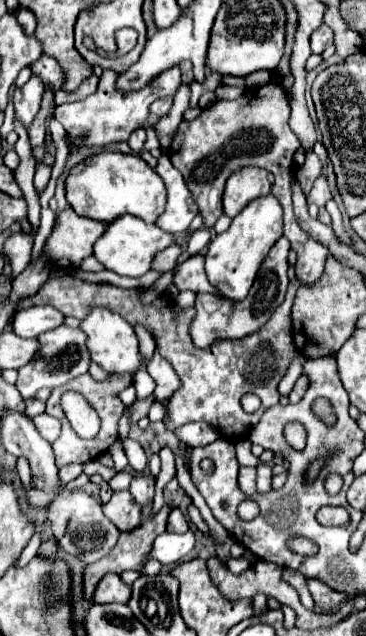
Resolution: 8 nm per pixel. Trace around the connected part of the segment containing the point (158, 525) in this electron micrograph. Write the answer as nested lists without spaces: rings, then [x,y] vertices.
[[[164,503],[164,507],[152,517],[152,521],[144,521],[140,527],[126,531],[120,535],[116,547],[98,563],[92,563],[84,569],[82,577],[82,593],[84,599],[88,601],[94,593],[94,587],[98,583],[98,579],[102,579],[104,573],[112,571],[112,573],[122,573],[126,569],[134,569],[140,571],[140,567],[144,565],[146,559],[146,551],[150,551],[154,539],[166,531],[168,515],[174,507]]]

